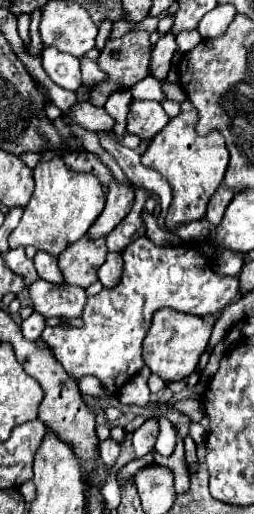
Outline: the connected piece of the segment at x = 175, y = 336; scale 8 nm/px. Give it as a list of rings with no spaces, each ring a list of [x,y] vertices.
[[[161,308],[155,312],[153,324],[143,340],[143,360],[151,368],[151,372],[161,376],[165,382],[179,382],[197,368],[201,354],[209,344],[211,330],[213,324],[209,324],[201,316],[191,316],[177,310]]]

